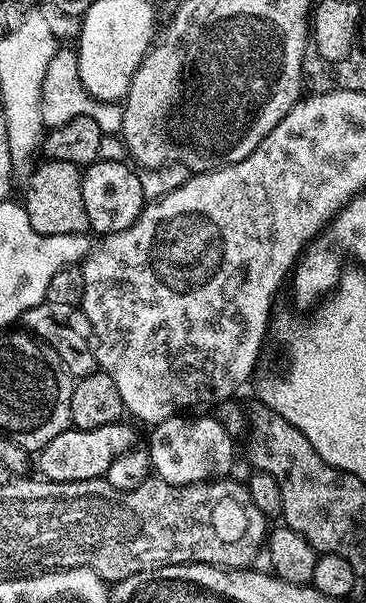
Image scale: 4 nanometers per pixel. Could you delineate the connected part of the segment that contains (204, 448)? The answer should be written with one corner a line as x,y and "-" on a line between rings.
193,415
169,417
148,430
147,448
152,472
172,485
194,485
200,481
228,478
235,456
234,438
227,435
223,423
219,423
216,416
189,416

